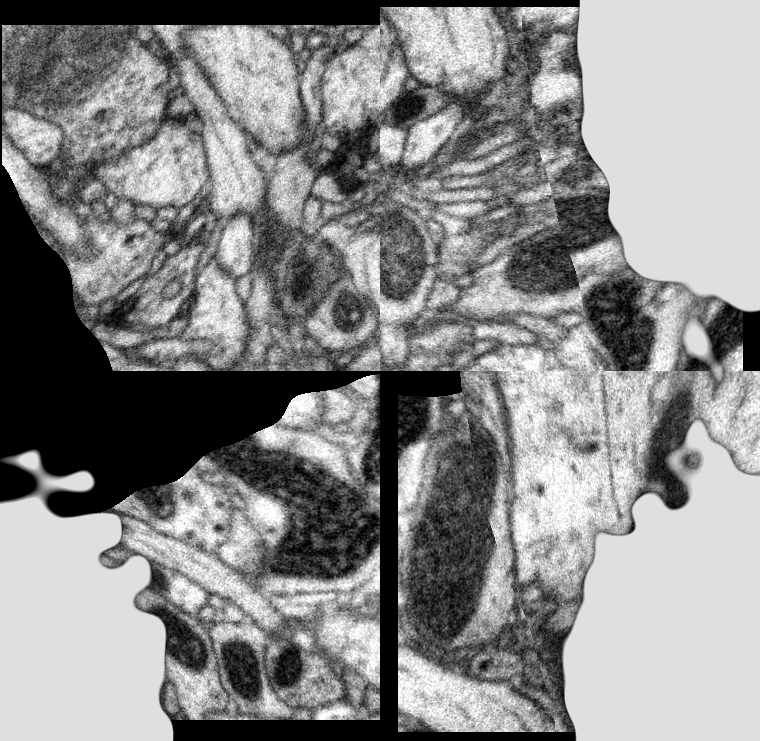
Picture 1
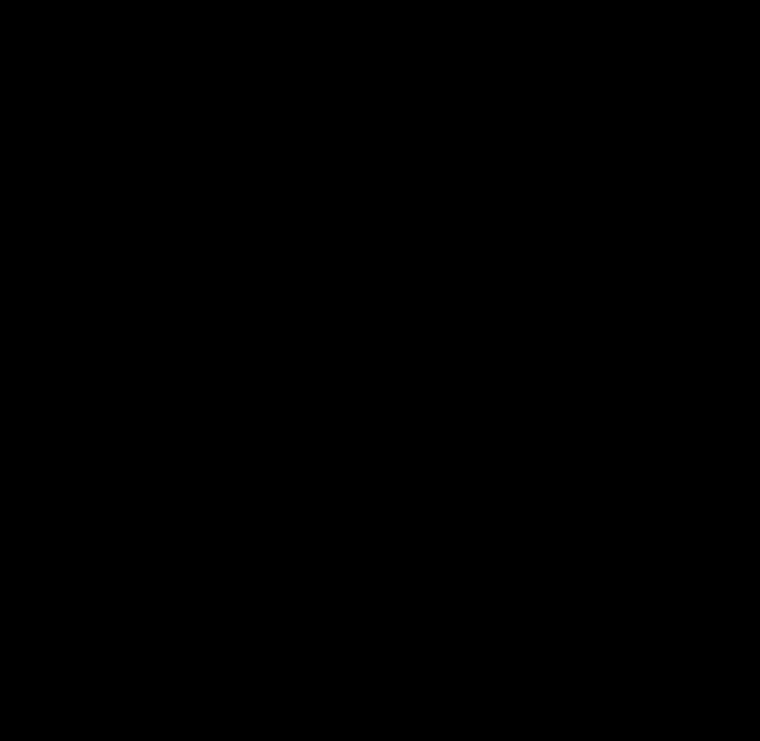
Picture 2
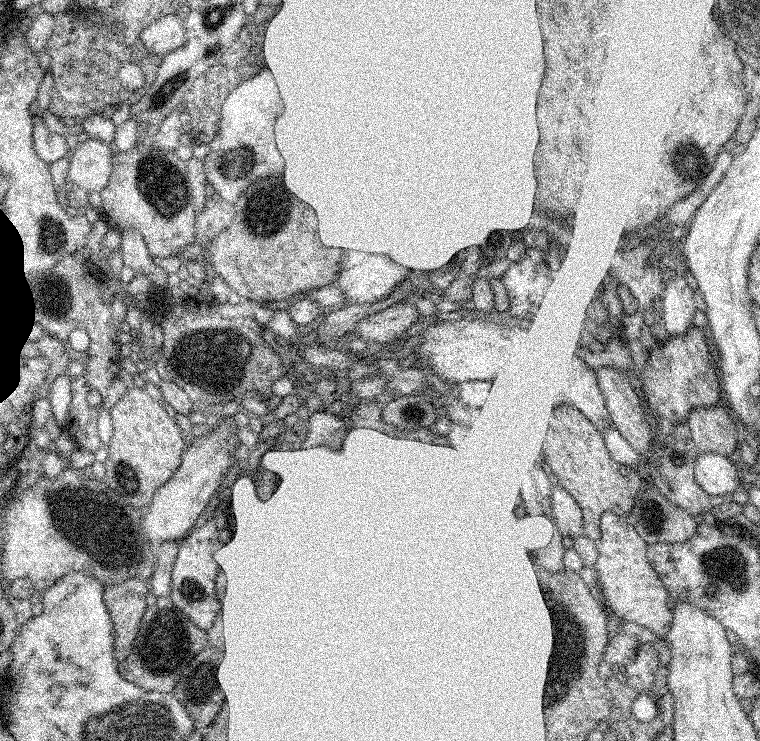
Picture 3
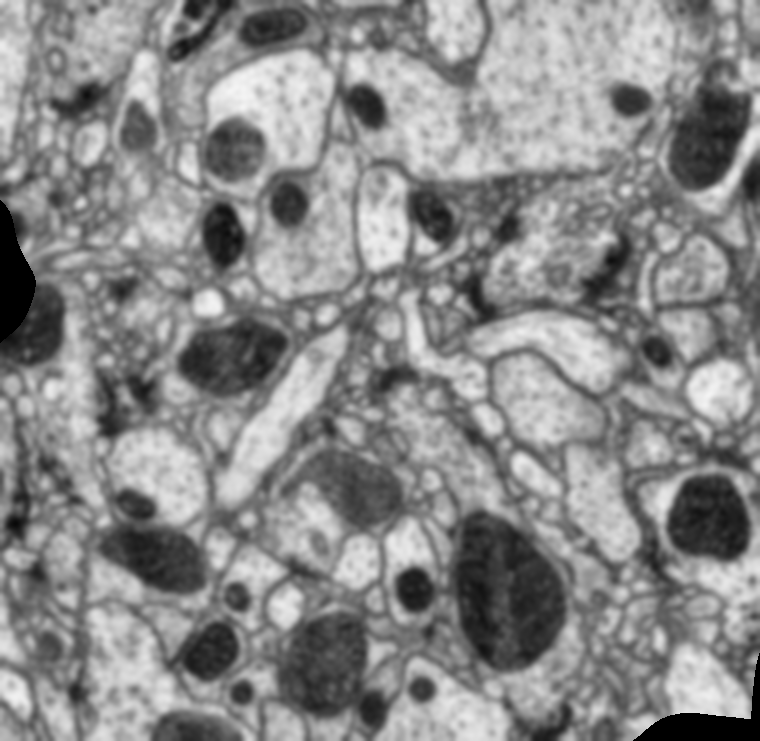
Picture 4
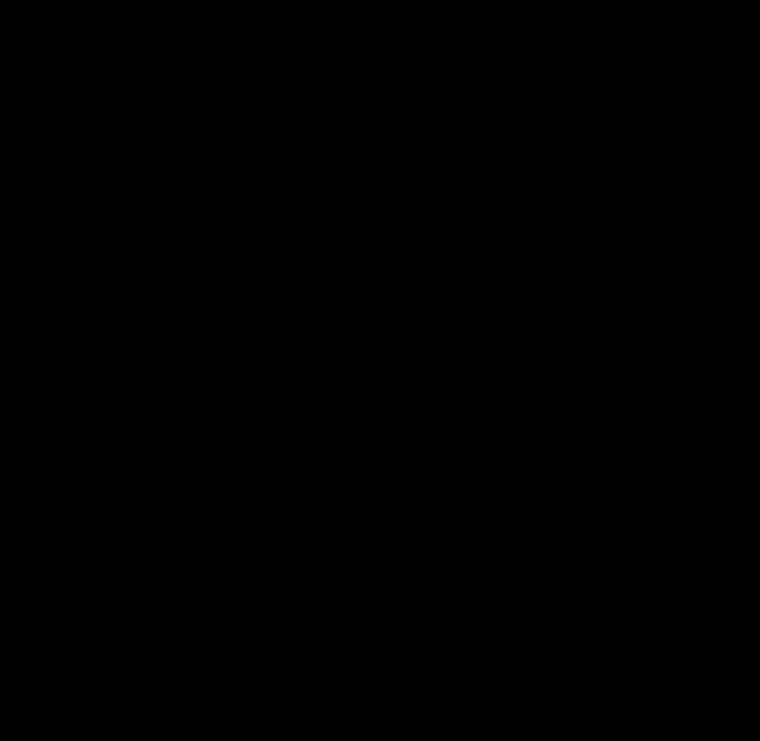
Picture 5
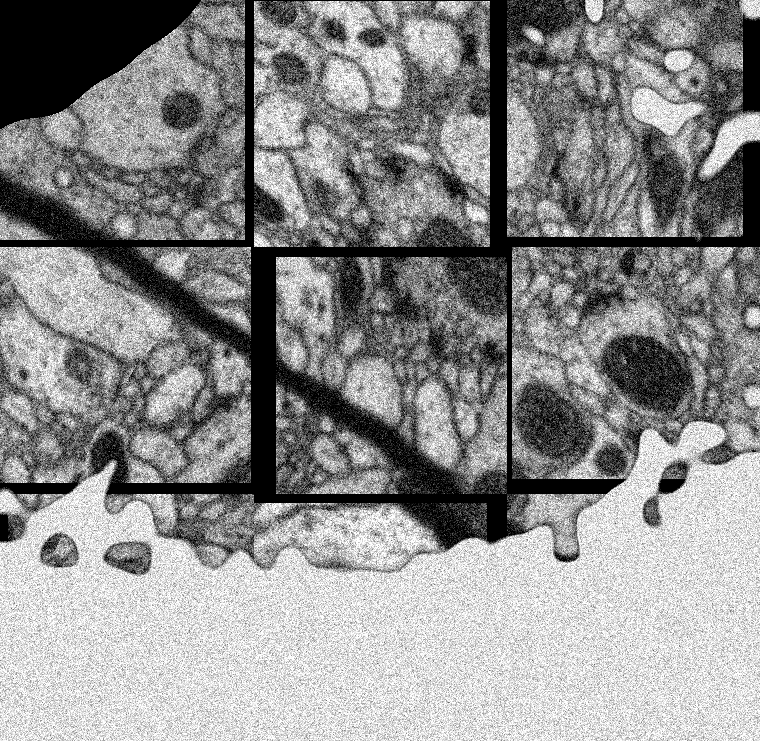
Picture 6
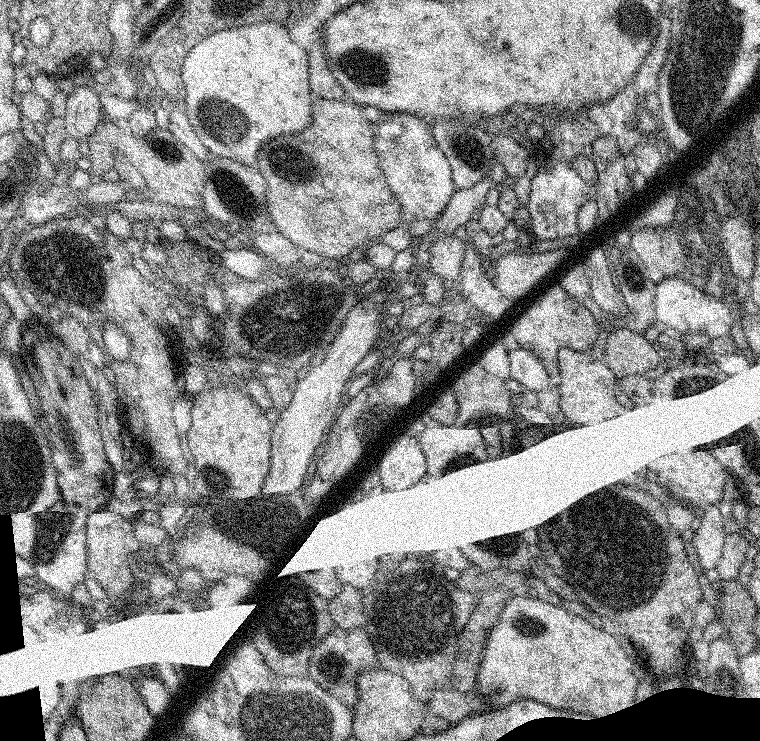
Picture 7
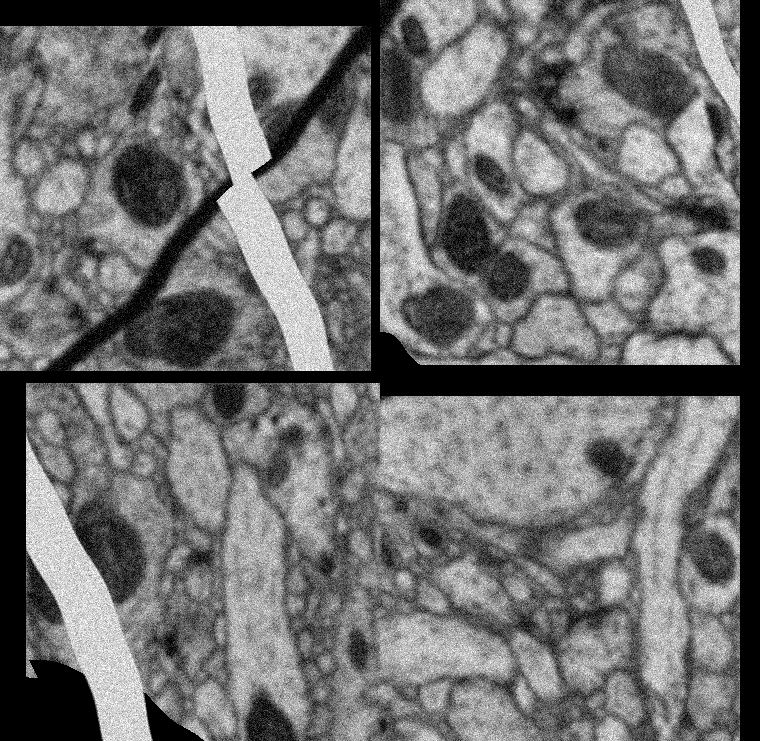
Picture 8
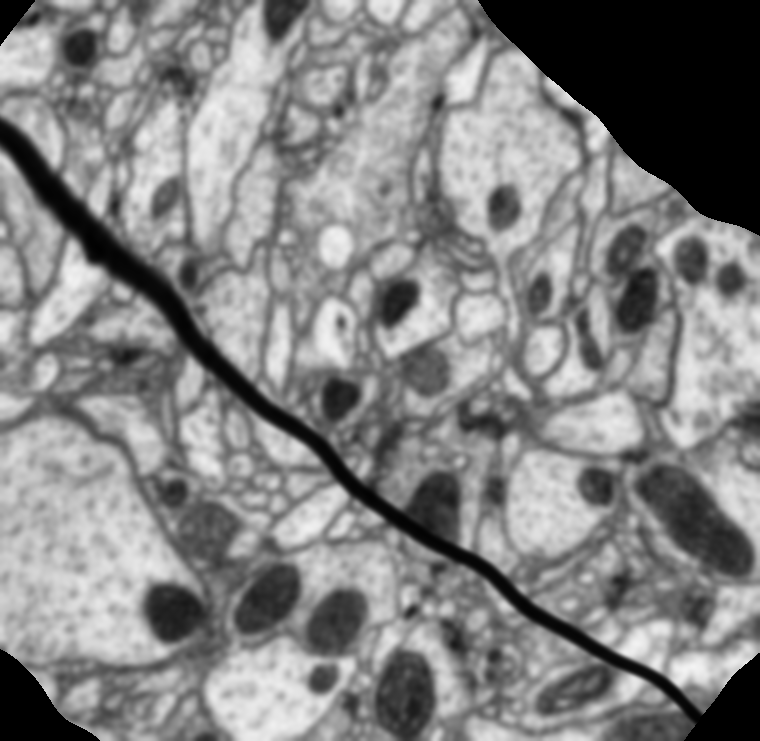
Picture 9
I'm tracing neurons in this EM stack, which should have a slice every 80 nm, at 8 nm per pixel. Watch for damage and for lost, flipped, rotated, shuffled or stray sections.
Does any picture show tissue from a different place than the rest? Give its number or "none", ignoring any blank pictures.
1

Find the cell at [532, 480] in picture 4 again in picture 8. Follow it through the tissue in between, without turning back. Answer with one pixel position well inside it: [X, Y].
[132, 418]

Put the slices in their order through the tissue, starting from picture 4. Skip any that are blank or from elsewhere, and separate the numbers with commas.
4, 7, 3, 8, 9, 6

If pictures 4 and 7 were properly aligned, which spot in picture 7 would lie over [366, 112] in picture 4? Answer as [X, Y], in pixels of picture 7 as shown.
[352, 70]

